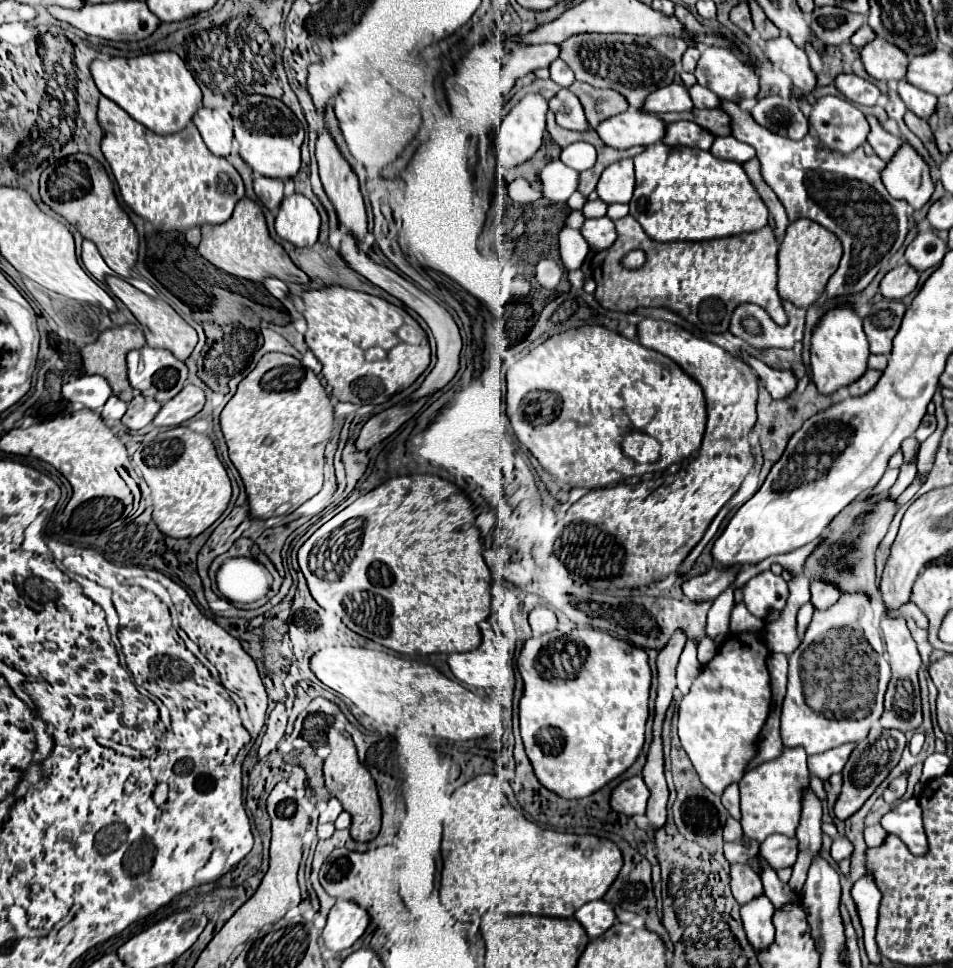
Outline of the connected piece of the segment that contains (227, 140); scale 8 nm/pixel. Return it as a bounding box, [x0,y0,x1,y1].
[193,107,233,157]

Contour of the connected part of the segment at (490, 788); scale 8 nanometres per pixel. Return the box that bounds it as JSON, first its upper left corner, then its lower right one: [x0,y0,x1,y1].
[439,773,623,921]

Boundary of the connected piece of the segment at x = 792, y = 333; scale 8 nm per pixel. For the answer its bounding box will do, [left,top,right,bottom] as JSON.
[729,303,805,351]

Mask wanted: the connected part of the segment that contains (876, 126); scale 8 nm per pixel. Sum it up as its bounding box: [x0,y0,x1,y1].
[867,115,903,163]

